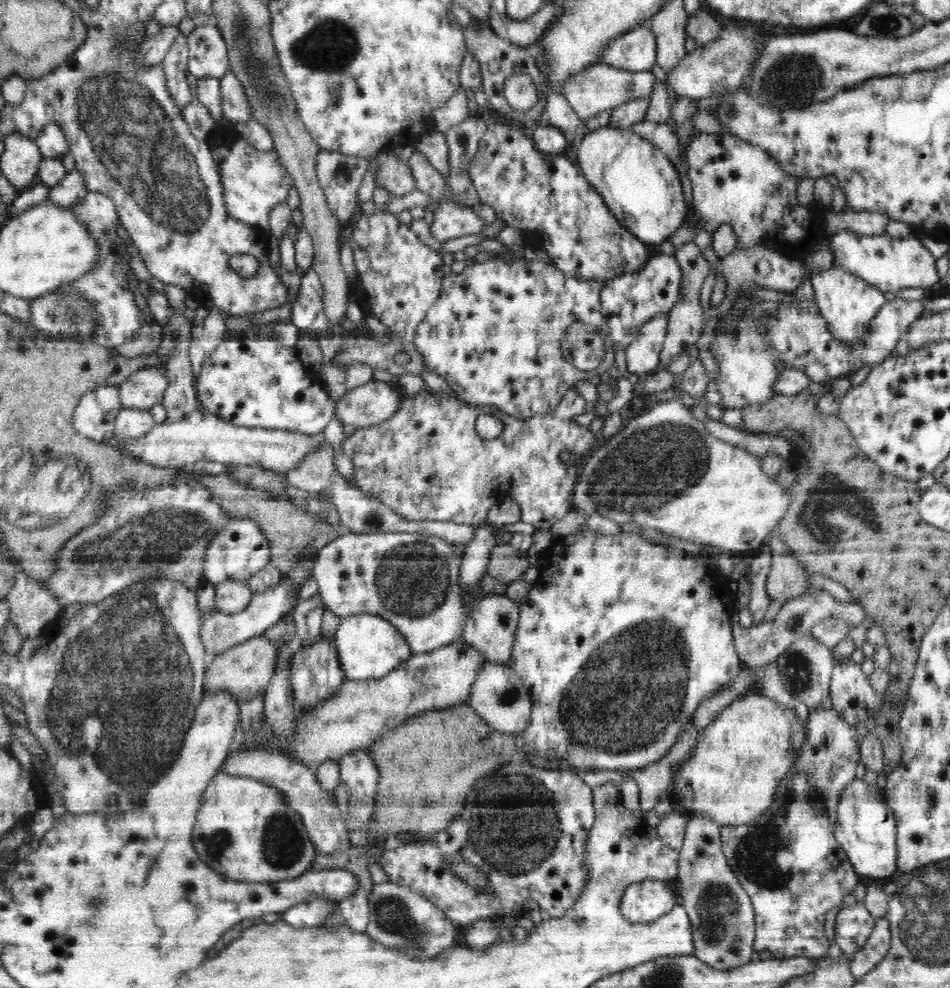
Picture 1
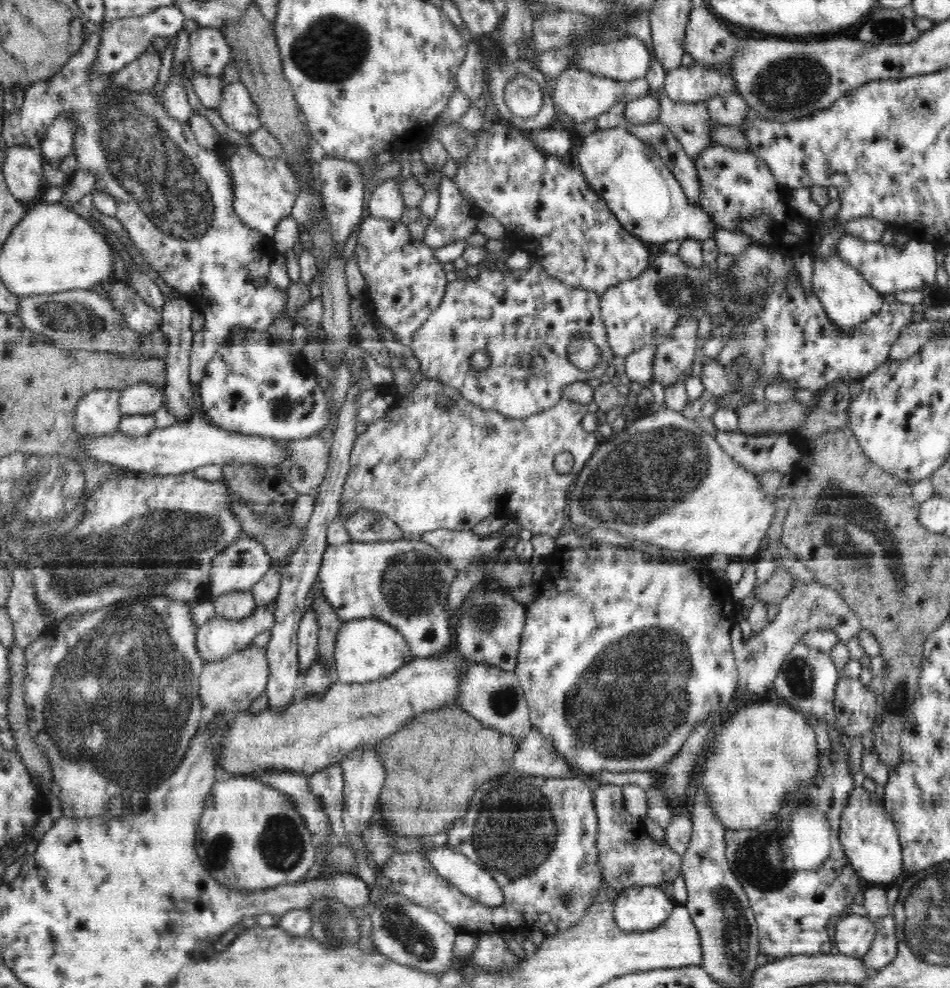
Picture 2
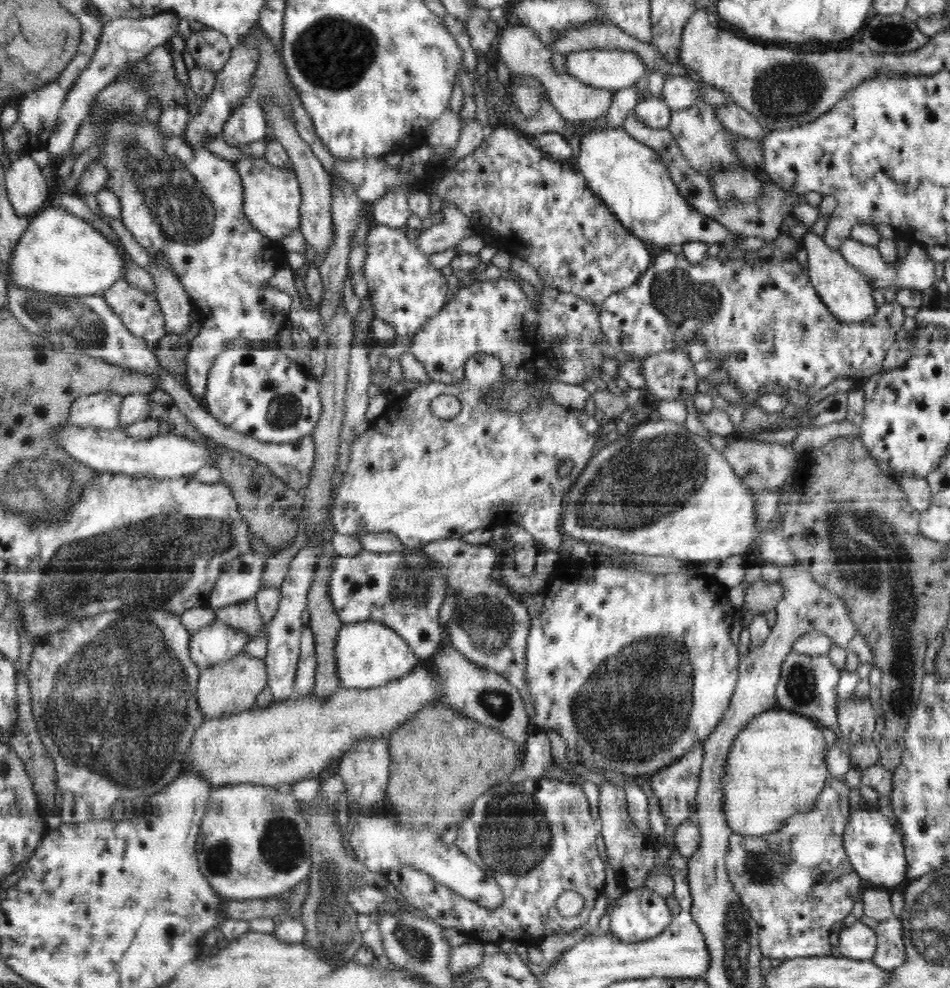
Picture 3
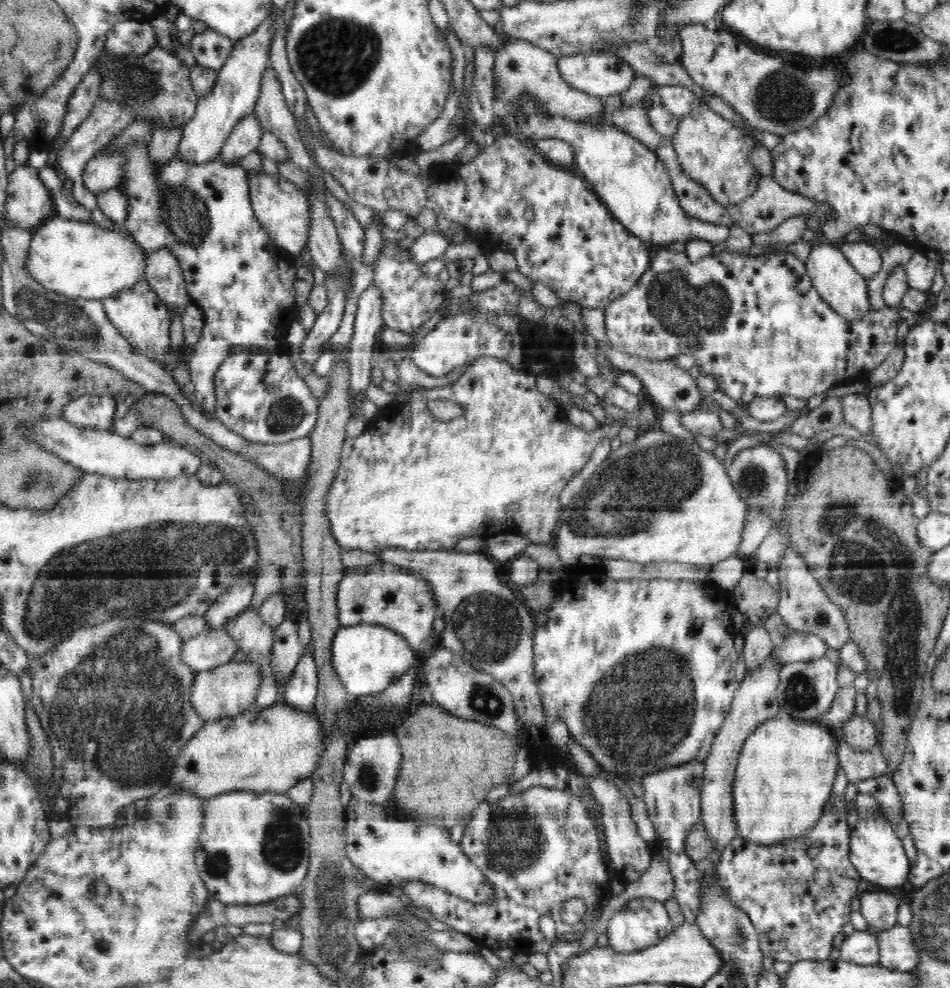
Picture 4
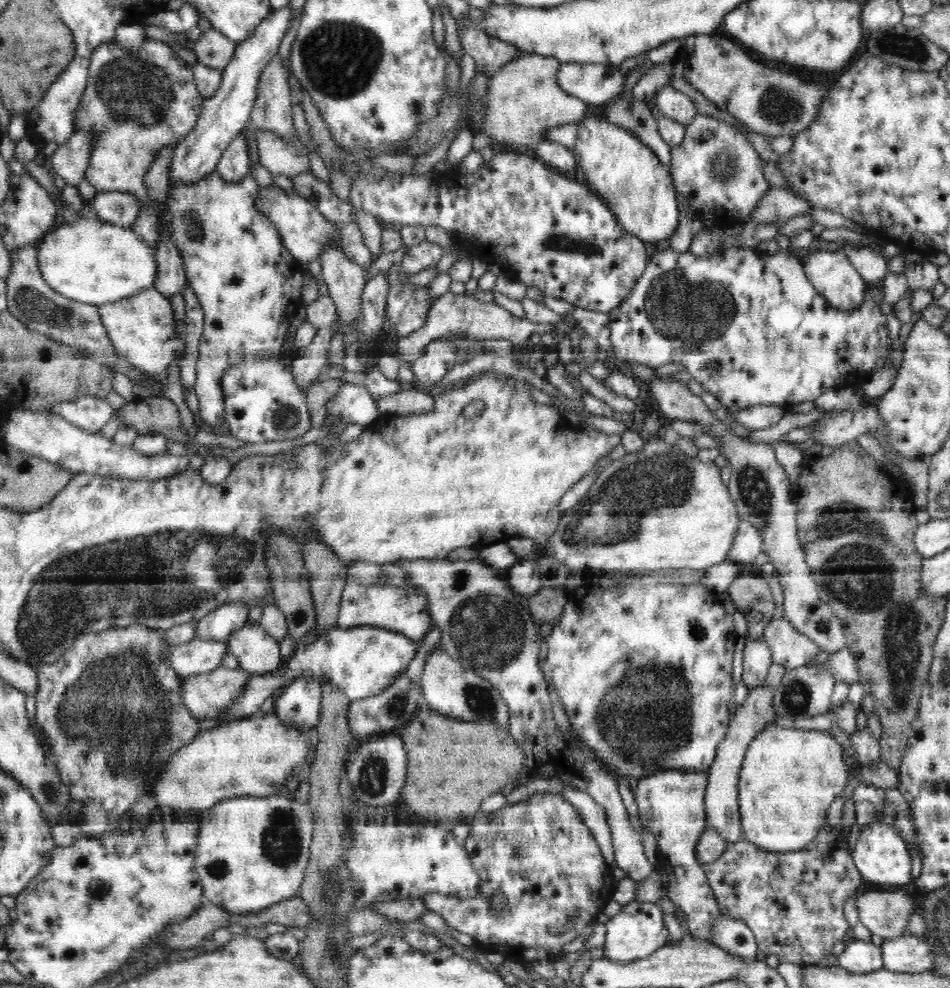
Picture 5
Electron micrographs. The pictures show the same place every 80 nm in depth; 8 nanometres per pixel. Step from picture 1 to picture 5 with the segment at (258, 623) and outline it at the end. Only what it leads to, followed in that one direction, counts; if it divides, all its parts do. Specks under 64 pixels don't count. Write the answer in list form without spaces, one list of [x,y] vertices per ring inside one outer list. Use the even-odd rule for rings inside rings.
[[[198,639],[173,646],[169,655],[170,667],[182,678],[210,672],[220,667],[229,652],[226,641]]]

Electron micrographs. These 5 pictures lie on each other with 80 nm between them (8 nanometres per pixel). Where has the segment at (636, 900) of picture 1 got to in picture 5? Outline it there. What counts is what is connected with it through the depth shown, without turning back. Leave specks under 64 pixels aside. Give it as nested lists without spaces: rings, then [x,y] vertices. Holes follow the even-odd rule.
[[[631,902],[622,906],[616,916],[612,916],[606,925],[605,945],[603,956],[620,963],[640,960],[662,948],[668,940],[668,928],[664,924],[662,909],[656,903]]]

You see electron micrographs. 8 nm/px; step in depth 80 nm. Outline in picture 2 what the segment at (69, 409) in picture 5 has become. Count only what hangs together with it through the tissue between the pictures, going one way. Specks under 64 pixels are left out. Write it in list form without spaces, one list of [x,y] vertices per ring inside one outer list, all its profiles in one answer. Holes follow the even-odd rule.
[[[96,390],[83,396],[73,417],[73,427],[81,436],[115,434],[122,420],[120,391]]]

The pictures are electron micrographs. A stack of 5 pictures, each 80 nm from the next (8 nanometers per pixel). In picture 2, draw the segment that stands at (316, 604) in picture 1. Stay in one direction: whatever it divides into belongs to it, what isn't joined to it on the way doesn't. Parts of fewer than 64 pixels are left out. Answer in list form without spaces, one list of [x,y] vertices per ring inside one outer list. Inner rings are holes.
[[[313,608],[305,611],[305,615],[300,620],[297,630],[297,641],[299,644],[299,676],[303,678],[305,670],[316,662],[318,658],[318,617],[313,612]]]

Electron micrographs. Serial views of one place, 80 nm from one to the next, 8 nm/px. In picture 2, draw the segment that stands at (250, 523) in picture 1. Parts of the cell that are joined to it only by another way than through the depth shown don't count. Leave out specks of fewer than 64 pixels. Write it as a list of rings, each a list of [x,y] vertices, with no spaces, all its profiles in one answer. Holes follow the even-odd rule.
[[[240,531],[239,537],[231,545],[216,553],[215,559],[212,561],[209,576],[211,600],[232,591],[250,591],[252,586],[266,574],[271,564],[272,558],[266,552],[266,547],[262,547],[258,539]]]

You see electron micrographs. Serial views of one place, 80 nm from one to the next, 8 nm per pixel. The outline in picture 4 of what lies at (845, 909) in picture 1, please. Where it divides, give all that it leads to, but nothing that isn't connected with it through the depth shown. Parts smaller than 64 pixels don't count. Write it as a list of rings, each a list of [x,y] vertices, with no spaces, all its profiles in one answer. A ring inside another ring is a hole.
[[[856,930],[844,938],[835,955],[840,961],[874,966],[879,964],[879,944],[877,936],[871,932]]]

